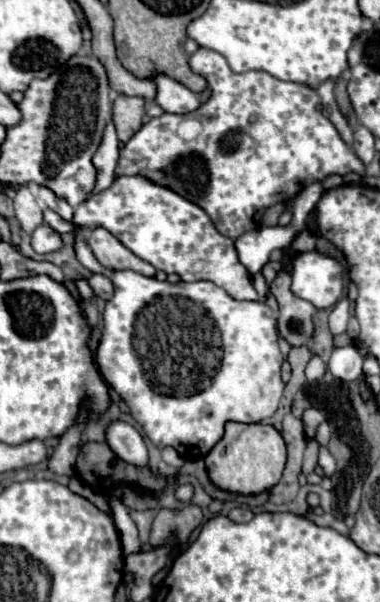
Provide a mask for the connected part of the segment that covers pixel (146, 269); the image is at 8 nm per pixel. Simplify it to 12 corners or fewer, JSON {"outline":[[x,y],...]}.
{"outline":[[107,229],[87,233],[99,263],[145,277],[155,267],[133,255]]}

